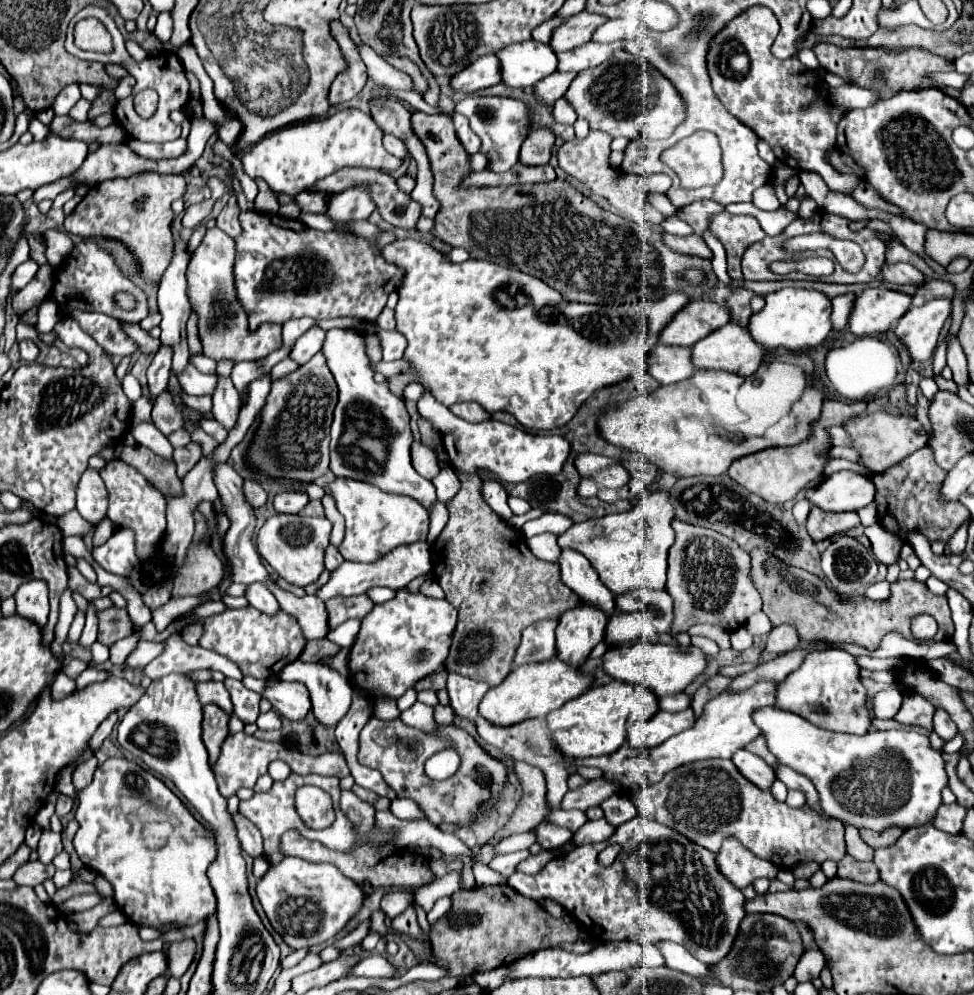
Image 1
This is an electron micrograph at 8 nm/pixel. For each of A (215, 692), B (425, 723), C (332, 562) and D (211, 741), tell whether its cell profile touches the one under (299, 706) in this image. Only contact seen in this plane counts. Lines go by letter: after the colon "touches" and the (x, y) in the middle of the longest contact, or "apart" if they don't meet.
A: apart
B: apart
C: apart
D: apart

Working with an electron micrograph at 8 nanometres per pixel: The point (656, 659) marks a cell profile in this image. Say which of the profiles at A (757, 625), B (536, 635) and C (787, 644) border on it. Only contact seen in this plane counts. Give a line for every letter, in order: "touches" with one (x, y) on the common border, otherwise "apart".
A: apart
B: apart
C: apart

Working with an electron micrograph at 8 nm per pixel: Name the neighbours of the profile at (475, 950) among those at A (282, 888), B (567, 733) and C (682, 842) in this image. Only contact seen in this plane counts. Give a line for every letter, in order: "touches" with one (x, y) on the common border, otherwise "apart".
A: apart
B: apart
C: touches (523, 894)

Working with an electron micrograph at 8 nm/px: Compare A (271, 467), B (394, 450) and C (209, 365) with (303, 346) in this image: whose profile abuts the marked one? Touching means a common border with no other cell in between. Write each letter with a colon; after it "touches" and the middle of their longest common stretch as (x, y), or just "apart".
A: touches (311, 359)
B: touches (323, 341)
C: apart

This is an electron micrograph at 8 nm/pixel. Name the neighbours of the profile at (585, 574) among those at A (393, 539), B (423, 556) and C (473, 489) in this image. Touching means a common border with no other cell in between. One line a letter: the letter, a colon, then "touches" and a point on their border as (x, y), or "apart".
A: apart
B: apart
C: touches (565, 583)

